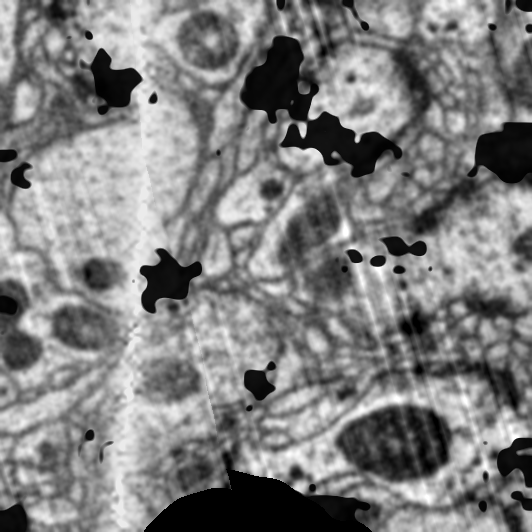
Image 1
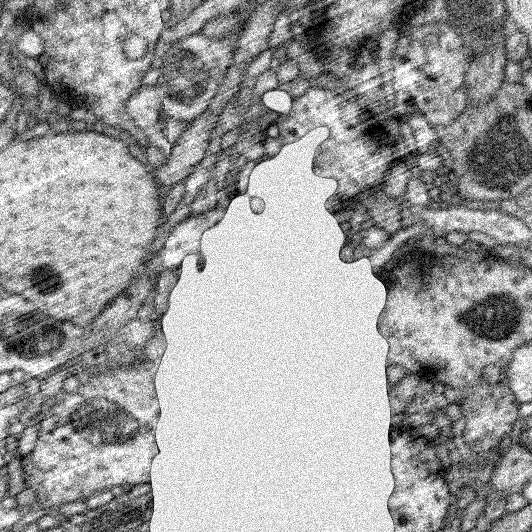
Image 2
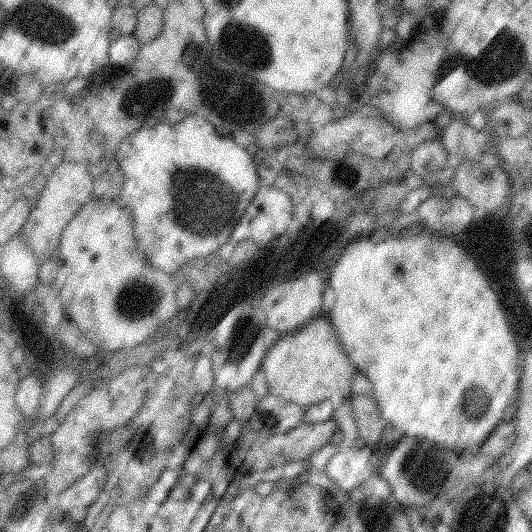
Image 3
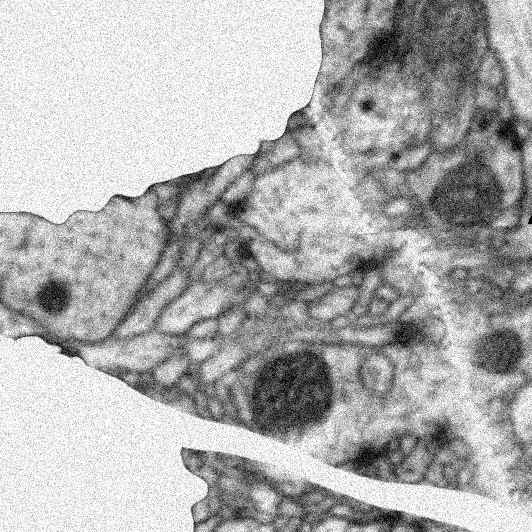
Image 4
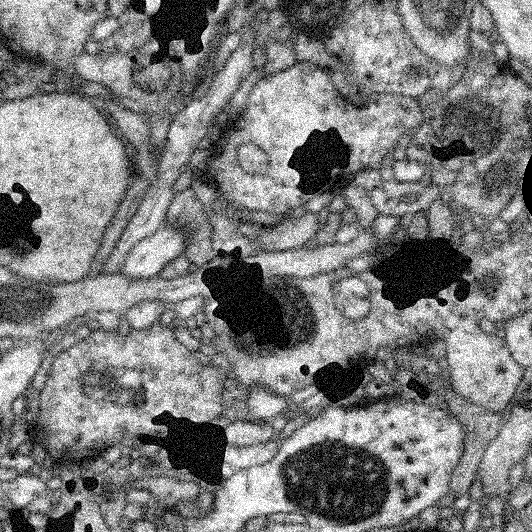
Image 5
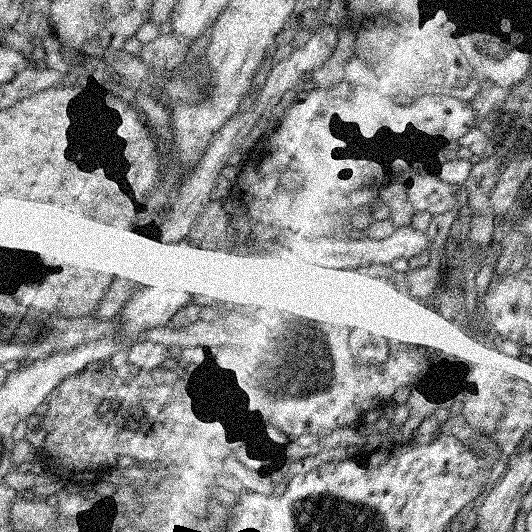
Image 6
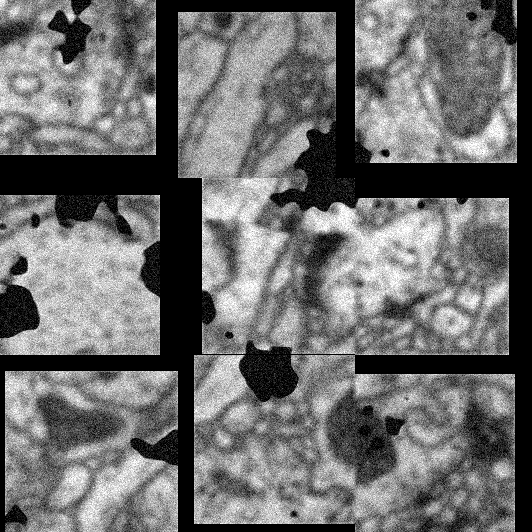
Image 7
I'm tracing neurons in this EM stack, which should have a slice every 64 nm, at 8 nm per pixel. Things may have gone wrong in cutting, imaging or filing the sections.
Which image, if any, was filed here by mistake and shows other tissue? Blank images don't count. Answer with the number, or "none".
3

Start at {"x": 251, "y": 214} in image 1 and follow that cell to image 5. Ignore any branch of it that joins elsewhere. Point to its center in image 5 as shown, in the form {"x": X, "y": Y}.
{"x": 147, "y": 259}

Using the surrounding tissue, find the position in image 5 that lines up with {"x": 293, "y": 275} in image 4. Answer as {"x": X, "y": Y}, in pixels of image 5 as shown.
{"x": 261, "y": 201}

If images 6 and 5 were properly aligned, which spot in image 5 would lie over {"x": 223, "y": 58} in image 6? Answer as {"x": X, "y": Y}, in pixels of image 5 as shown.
{"x": 178, "y": 47}

